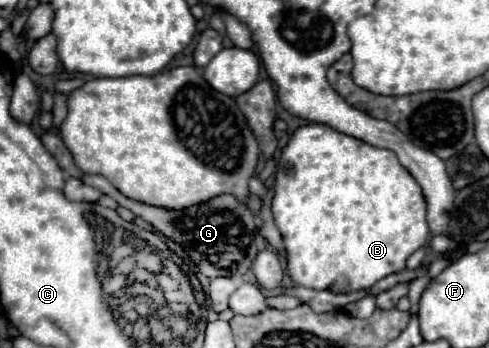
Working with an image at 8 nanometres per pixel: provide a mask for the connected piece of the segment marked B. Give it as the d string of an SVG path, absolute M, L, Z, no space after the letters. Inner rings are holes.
M310 123L310 125L302 125L294 131L294 135L290 137L288 145L282 149L282 157L278 161L278 171L276 171L276 185L274 185L274 199L272 199L272 215L274 215L274 223L282 233L282 241L284 247L288 251L288 271L294 283L302 285L302 287L310 287L310 289L328 289L332 293L354 293L360 289L370 289L376 281L384 279L386 275L392 275L396 271L402 271L406 267L408 257L426 245L428 241L428 223L426 223L426 199L424 193L420 189L420 185L414 181L414 177L398 163L396 153L392 153L390 149L380 149L380 147L372 147L356 137L338 133L334 129L330 129L328 125L320 125L320 123Z

